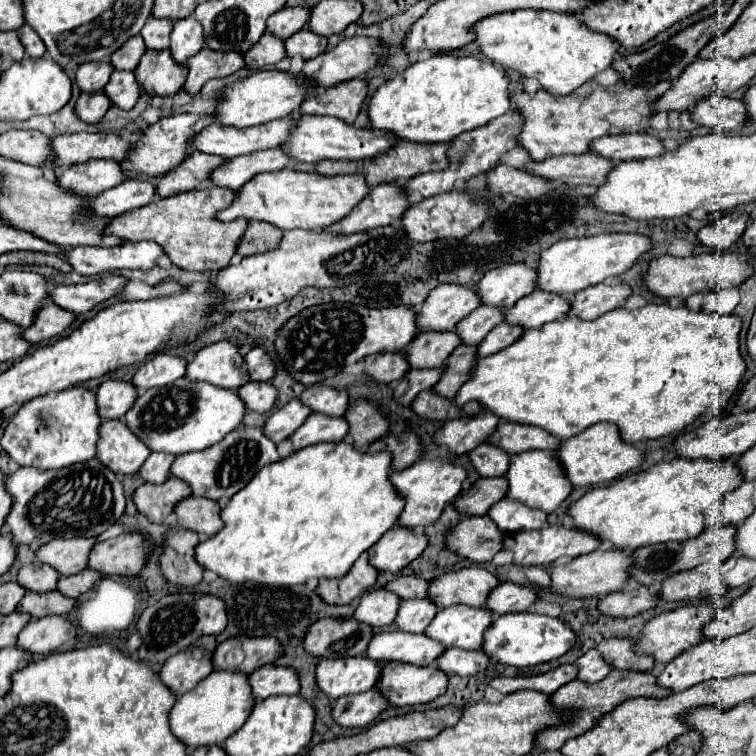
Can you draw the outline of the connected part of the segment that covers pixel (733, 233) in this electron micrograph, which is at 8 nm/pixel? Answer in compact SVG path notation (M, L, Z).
M730 212L724 214L720 220L706 224L698 232L698 240L702 246L708 246L712 250L728 250L732 244L736 244L748 222L748 212Z

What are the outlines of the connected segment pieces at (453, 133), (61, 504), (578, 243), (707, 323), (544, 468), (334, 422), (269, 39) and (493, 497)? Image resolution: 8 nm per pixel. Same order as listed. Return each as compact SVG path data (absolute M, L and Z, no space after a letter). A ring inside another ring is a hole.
M434 54L386 80L372 94L366 116L372 130L392 132L398 140L422 144L448 142L462 132L484 126L506 114L510 110L508 82L508 74L492 62L472 56L454 58L448 54Z
M96 458L60 470L20 468L8 476L6 488L14 496L6 526L16 544L46 544L54 538L100 536L124 514L122 482Z
M598 234L590 238L560 240L552 248L544 250L538 264L538 290L556 292L562 296L574 296L576 292L600 284L606 278L620 276L630 270L638 258L652 250L652 242L644 234Z
M646 304L644 308L638 310L626 310L626 308L616 308L610 310L606 314L602 314L596 320L580 320L580 318L570 318L566 316L564 320L554 320L548 322L540 328L534 330L526 330L522 334L522 338L518 342L514 342L510 348L500 350L492 356L480 358L476 364L476 372L472 372L472 378L460 388L460 392L456 394L454 402L458 406L464 406L470 400L478 400L484 404L484 408L488 412L494 412L500 418L508 418L512 422L520 422L520 424L532 424L538 428L548 430L552 436L560 438L560 440L568 440L576 434L580 434L582 430L586 430L588 426L596 424L596 422L612 422L620 428L620 434L626 442L642 442L642 440L650 440L650 438L662 438L668 434L676 434L682 432L688 424L692 424L698 416L706 414L706 412L724 412L724 408L728 406L730 398L738 392L740 388L740 380L746 372L746 362L740 354L740 330L742 330L742 320L736 314L728 314L728 316L718 316L718 314L706 314L706 312L692 312L686 306L680 308L670 308L668 304Z
M528 450L522 454L514 454L510 470L506 472L506 480L510 484L506 498L520 500L532 508L542 508L546 512L554 512L574 490L554 450Z
M312 414L308 420L298 428L290 440L294 444L294 450L300 450L310 444L318 442L338 442L344 440L348 434L348 422L344 416L324 416L324 414Z
M266 32L258 44L254 44L246 54L246 66L250 68L262 68L268 64L276 64L278 60L282 60L286 56L286 48L284 42L278 36L272 36L270 32Z
M480 478L470 492L464 492L454 500L454 506L458 512L476 516L476 514L486 514L496 500L504 498L504 478Z

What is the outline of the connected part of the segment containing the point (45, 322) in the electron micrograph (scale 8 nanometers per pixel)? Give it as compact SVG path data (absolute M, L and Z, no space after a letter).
M46 300L40 306L40 312L36 314L36 320L32 322L32 326L22 330L22 338L30 344L40 344L44 340L54 340L54 338L62 336L64 330L70 328L72 320L74 320L72 312L66 312L60 306L56 306L54 302Z

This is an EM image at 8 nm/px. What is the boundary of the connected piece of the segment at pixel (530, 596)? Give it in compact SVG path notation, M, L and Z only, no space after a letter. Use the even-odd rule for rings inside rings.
M502 582L498 588L492 590L488 598L488 608L494 614L508 614L508 612L524 612L536 602L538 590L534 586L516 586L512 582Z

